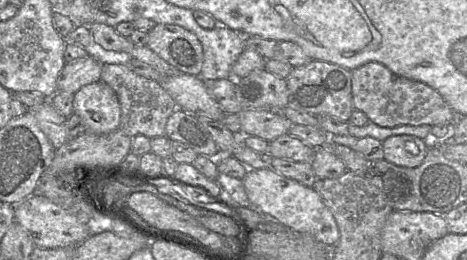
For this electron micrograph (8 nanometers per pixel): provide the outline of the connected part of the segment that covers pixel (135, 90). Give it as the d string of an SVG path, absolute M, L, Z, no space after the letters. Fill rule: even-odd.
M123 63L102 64L100 80L116 93L121 108L118 129L124 134L129 137L144 135L149 138L166 135L167 120L177 106L159 82L136 74Z

